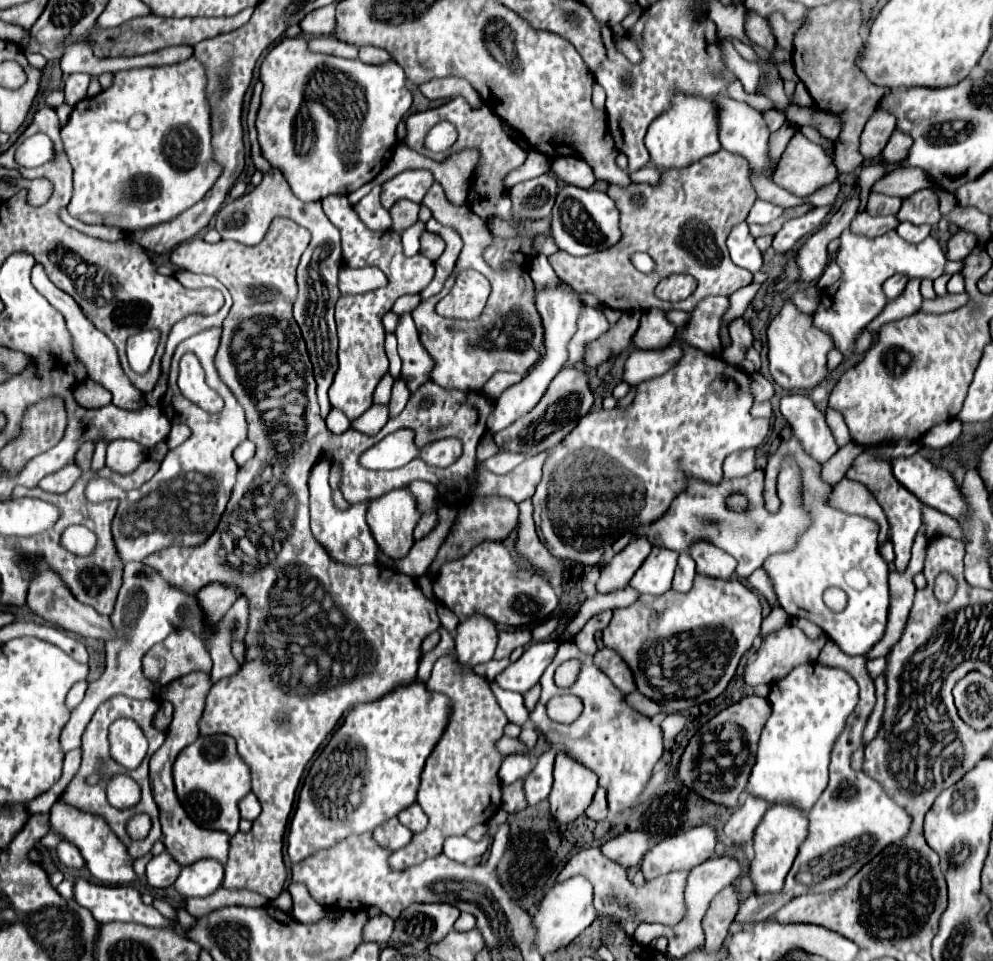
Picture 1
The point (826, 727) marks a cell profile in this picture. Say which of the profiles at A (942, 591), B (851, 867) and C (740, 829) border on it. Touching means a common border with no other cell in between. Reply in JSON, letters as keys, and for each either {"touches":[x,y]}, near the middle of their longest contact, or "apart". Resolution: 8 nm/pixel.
{"A":"apart","B":{"touches":[845,725]},"C":{"touches":[759,796]}}

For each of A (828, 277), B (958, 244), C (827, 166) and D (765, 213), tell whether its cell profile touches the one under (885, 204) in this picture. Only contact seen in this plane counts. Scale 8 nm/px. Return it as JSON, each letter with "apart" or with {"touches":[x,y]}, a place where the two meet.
{"A":"apart","B":"apart","C":"apart","D":"apart"}

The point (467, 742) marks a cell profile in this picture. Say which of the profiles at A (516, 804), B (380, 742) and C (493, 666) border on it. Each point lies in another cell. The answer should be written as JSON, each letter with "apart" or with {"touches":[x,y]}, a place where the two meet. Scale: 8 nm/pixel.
{"A":{"touches":[502,796]},"B":{"touches":[438,738]},"C":{"touches":[478,674]}}

